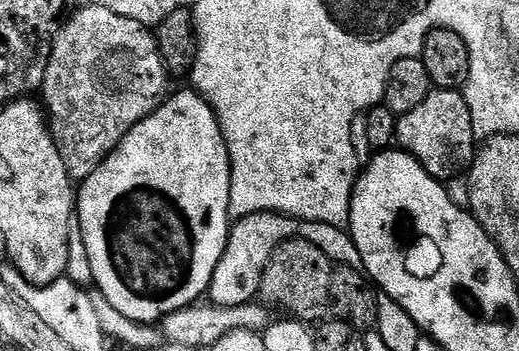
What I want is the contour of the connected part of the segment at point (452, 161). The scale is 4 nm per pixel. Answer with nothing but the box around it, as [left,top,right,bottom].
[395,88,476,181]

